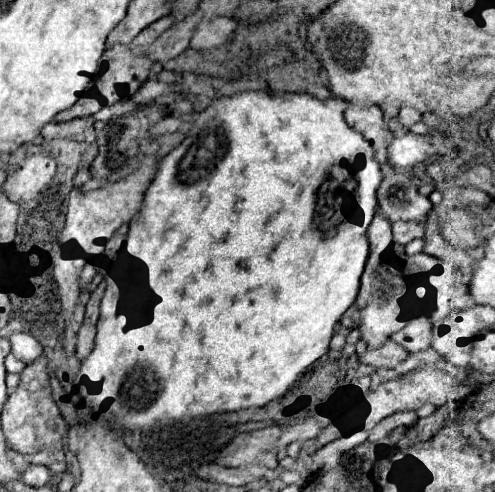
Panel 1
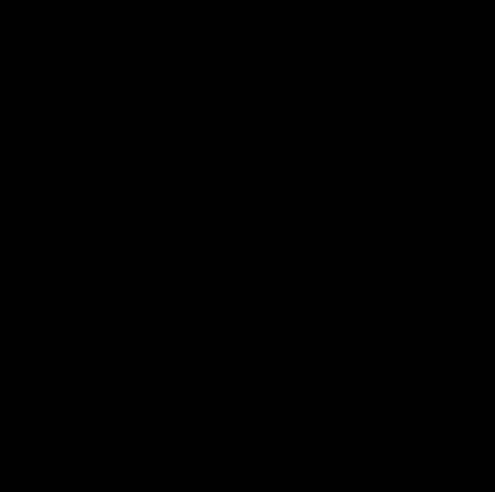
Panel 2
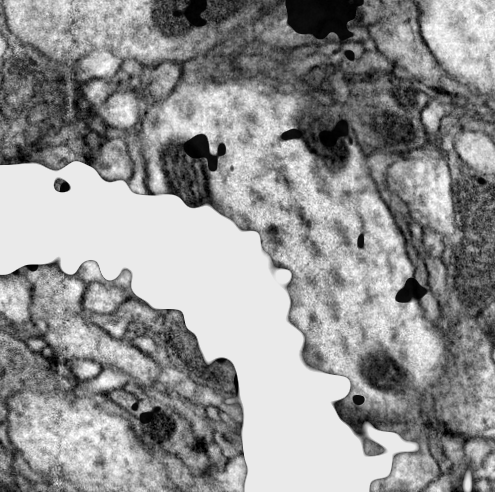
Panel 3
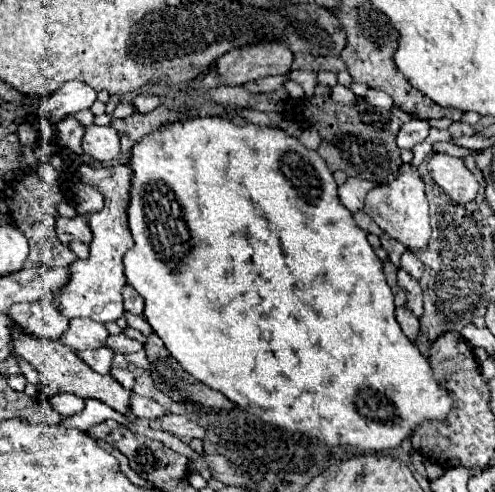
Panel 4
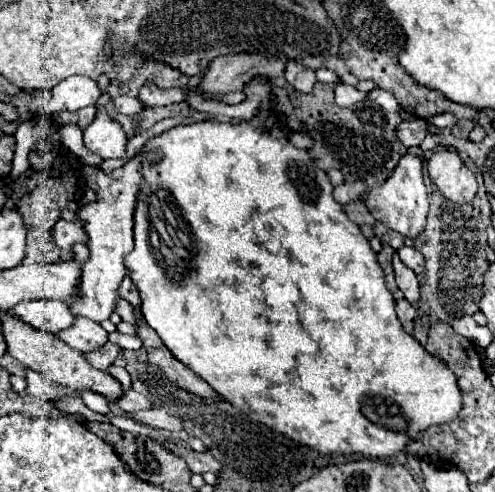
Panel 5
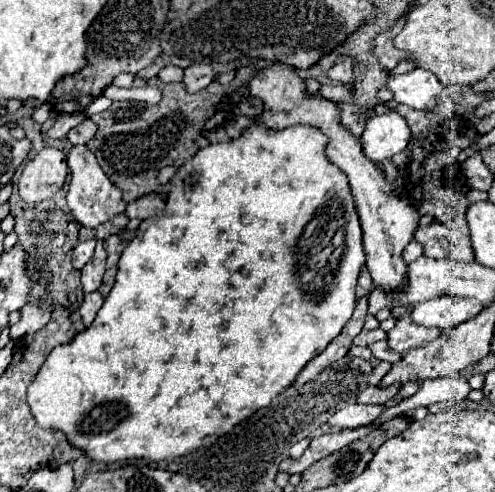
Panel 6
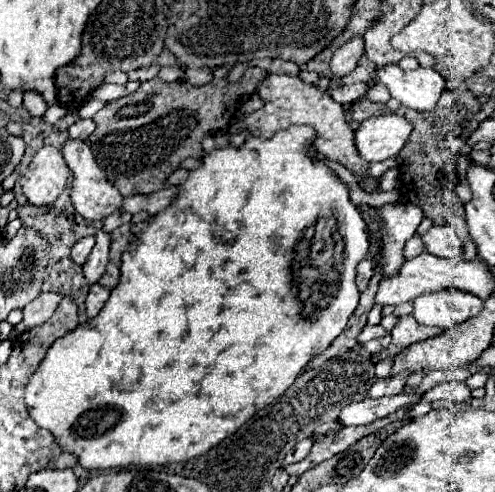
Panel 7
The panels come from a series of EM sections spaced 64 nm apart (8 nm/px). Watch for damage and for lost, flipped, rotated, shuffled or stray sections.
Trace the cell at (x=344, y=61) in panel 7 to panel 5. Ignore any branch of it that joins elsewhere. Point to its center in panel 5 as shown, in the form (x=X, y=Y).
(x=149, y=96)

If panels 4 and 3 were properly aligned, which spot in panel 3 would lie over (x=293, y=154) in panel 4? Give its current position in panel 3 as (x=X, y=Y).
(x=318, y=124)

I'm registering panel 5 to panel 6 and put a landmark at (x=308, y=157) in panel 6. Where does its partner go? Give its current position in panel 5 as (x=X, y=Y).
(x=186, y=157)

